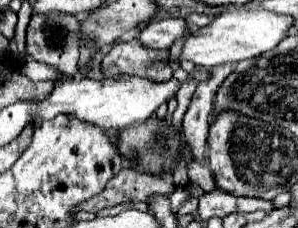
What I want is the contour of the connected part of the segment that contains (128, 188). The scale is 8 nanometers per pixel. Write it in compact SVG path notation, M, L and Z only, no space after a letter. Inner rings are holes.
M123 168L119 174L115 174L105 190L101 194L95 194L89 198L89 202L83 202L77 206L79 210L87 212L99 212L101 208L111 208L123 202L145 202L149 204L151 196L171 196L175 190L173 182L169 178L139 174L131 168Z

